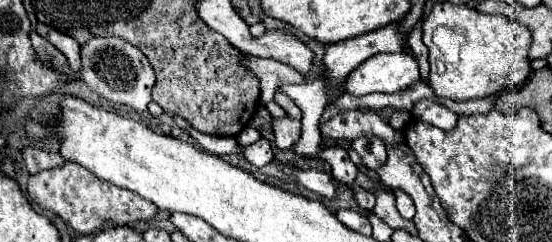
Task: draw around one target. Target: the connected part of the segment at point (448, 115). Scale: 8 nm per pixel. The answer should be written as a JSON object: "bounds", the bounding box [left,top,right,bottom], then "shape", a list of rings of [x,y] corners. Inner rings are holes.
{"bounds":[412,100,458,130],"shape":[[[422,100],[418,102],[414,108],[412,108],[412,114],[416,120],[422,120],[422,122],[428,122],[440,130],[452,130],[458,122],[458,116],[450,110],[446,110],[444,106],[436,104],[436,102],[430,102],[430,100]]]}

